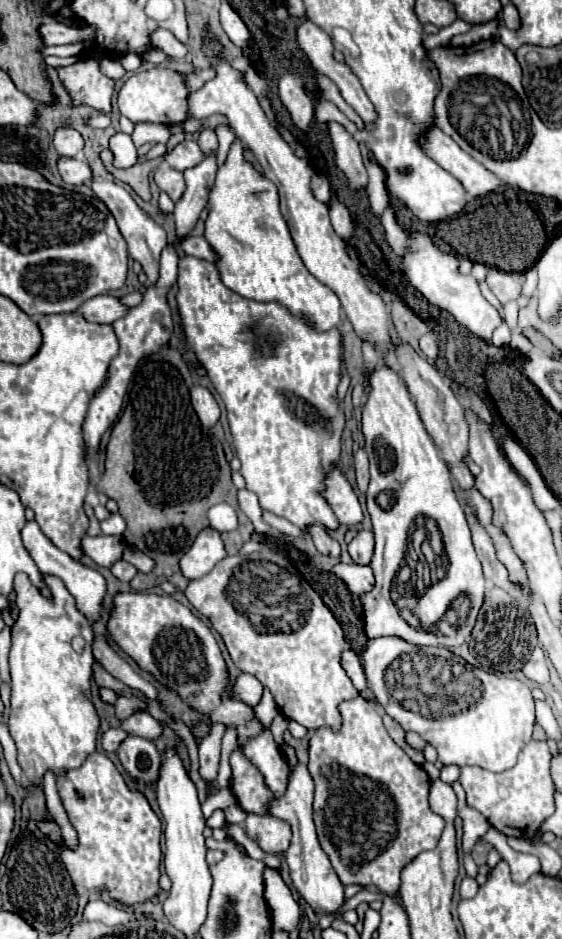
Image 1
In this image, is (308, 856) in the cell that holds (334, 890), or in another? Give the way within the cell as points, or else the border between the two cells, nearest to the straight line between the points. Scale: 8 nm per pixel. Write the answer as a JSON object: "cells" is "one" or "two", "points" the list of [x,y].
{"cells":"one","points":[[330,889]]}

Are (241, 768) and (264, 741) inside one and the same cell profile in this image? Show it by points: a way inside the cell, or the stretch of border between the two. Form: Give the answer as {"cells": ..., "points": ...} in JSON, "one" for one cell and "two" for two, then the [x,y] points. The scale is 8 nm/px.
{"cells":"two","points":[[243,743],[243,746],[240,748],[242,754],[262,773],[264,784],[270,789],[275,799]]}

